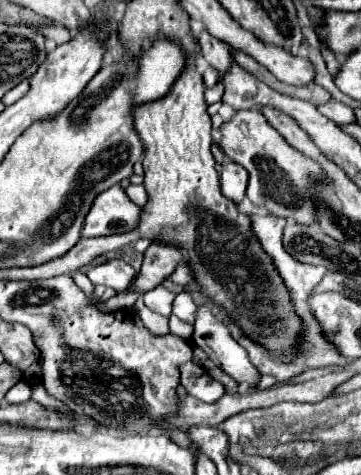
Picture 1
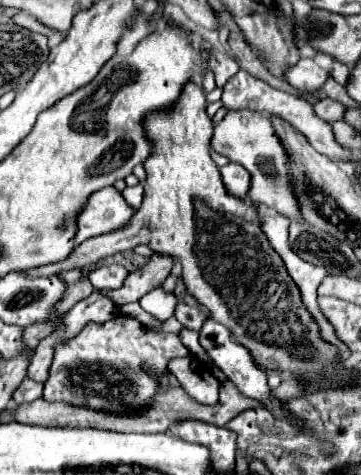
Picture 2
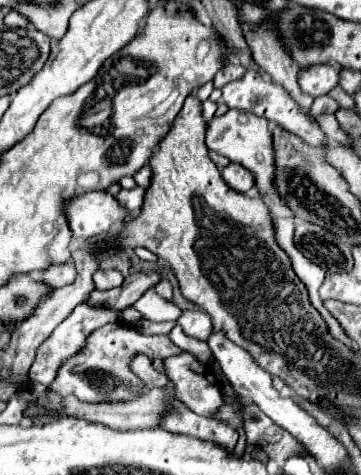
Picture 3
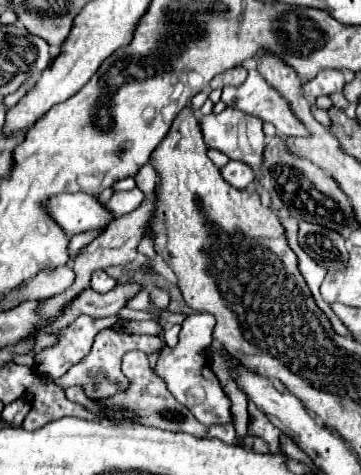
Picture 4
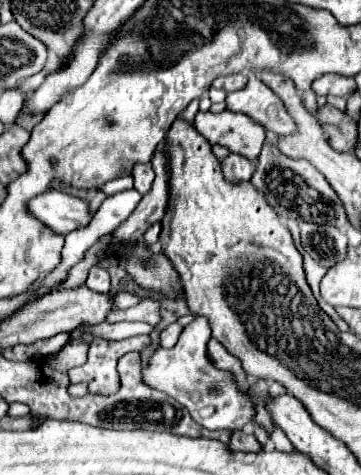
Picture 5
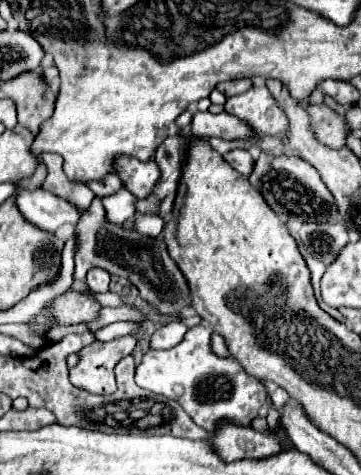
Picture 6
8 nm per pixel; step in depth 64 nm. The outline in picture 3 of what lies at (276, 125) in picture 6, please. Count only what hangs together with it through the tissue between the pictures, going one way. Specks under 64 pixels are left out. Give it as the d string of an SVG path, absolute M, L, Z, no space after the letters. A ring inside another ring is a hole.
M248 70L242 78L226 84L222 88L222 102L228 106L228 108L236 108L236 110L244 110L244 112L252 112L256 116L264 116L272 122L276 122L278 126L282 126L284 130L300 136L304 142L308 142L310 146L316 146L316 148L322 148L324 144L328 144L326 140L326 134L322 132L320 124L316 118L312 118L308 112L304 112L300 108L300 104L296 104L296 100L292 100L292 96L280 86L280 84L274 84L272 80L256 74L254 70Z

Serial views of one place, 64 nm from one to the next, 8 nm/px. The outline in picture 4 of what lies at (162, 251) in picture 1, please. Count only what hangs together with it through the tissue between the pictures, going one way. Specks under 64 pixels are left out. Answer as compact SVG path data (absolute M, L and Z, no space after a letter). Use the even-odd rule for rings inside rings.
M126 282L126 284L118 284L114 290L110 292L96 292L96 290L86 290L82 292L68 308L66 312L52 324L52 328L48 332L56 332L58 328L70 324L78 314L88 314L94 318L102 318L102 316L112 316L118 314L126 302L130 298L134 298L138 292L142 290L142 284L138 282Z

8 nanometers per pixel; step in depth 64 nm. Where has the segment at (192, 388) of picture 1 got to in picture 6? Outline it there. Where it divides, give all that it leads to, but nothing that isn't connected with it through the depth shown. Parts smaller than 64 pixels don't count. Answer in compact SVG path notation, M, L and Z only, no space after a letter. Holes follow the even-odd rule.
M198 324L190 328L182 342L170 350L148 350L136 368L138 386L176 400L188 416L202 428L214 432L220 422L238 426L250 424L264 406L264 386L250 378L236 360L224 360L210 350L210 328Z

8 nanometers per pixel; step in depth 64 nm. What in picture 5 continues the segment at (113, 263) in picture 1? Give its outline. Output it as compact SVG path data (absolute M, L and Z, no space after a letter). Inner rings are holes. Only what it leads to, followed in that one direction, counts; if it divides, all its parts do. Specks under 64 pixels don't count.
M90 268L88 278L86 278L86 286L94 292L110 292L110 276L104 268Z

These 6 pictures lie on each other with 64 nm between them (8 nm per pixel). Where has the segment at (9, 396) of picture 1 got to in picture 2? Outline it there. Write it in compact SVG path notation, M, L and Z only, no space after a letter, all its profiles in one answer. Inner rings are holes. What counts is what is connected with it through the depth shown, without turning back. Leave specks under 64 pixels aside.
M24 378L24 382L12 394L12 400L16 404L22 404L22 402L32 402L32 400L36 400L40 396L42 396L42 384L38 384L38 382L30 380L30 378Z

